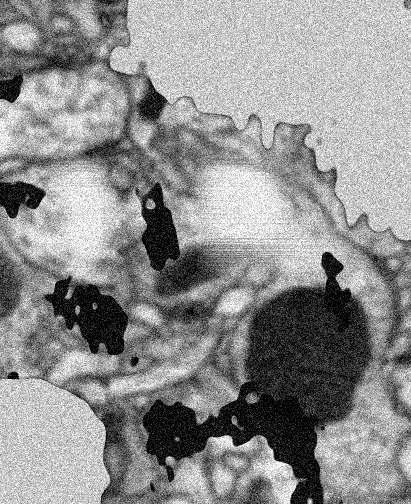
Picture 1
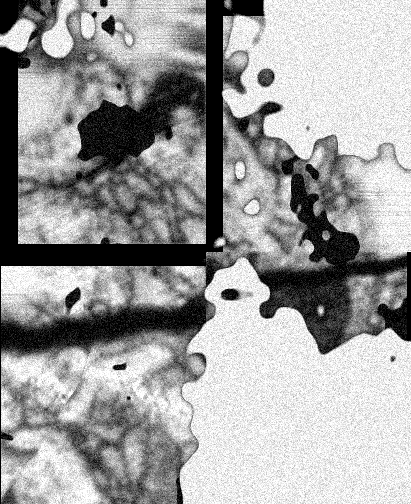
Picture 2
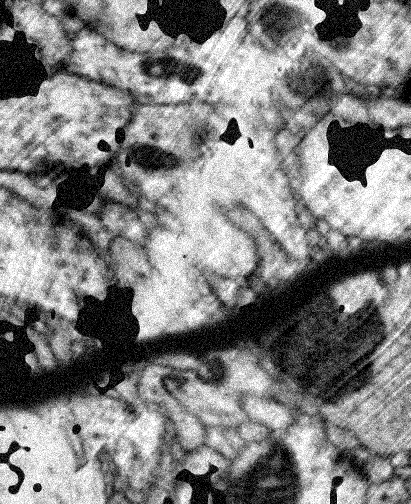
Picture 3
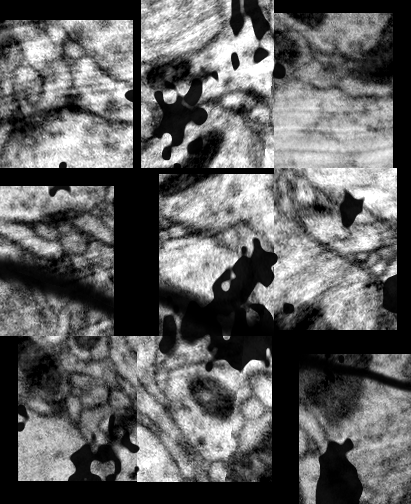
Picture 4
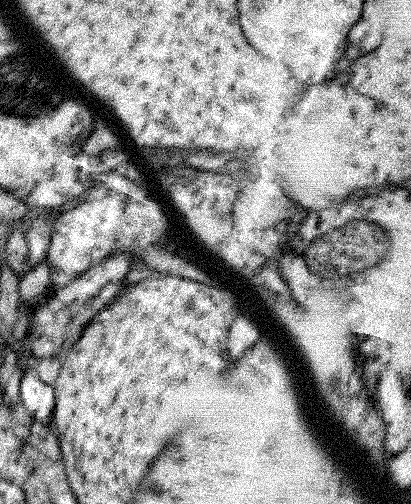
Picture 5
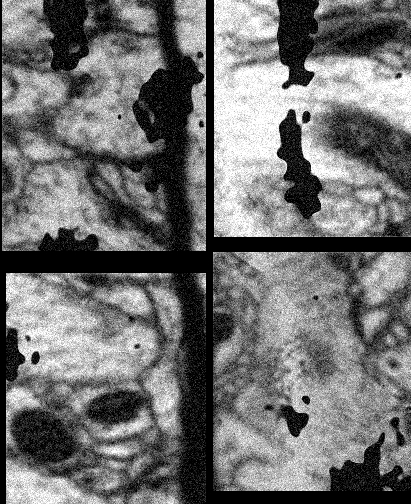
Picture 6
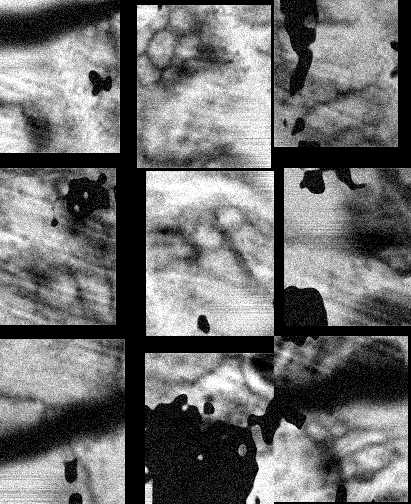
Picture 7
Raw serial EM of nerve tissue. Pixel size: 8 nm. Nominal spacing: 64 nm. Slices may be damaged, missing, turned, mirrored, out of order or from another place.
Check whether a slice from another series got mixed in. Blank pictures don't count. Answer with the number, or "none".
5

